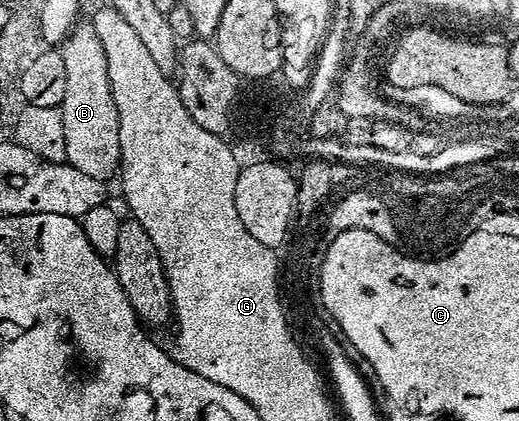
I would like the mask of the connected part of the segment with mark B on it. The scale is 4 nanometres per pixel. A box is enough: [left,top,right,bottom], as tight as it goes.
[60,18,122,181]

